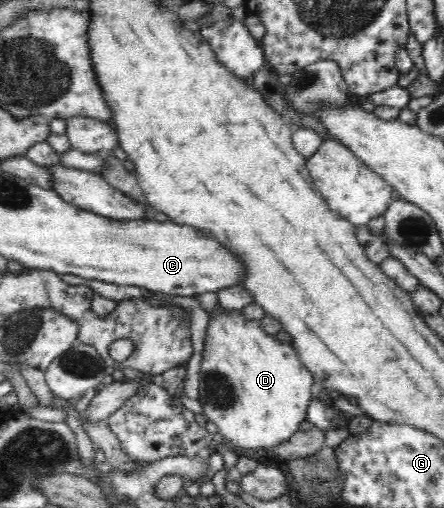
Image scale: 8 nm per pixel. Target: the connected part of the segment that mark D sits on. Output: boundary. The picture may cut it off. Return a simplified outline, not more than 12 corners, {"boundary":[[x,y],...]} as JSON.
{"boundary":[[237,311],[210,319],[198,401],[234,451],[301,429],[317,386]]}

